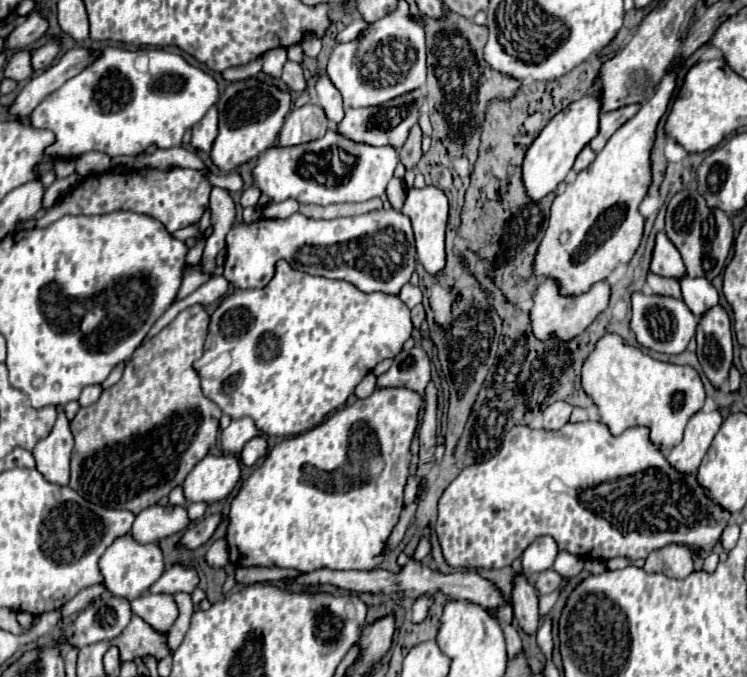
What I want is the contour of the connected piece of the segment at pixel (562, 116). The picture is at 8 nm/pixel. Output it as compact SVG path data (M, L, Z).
M595 88L589 94L585 94L581 100L563 108L541 130L541 134L529 146L525 162L523 162L523 184L527 188L527 194L533 200L541 200L549 192L557 190L557 186L565 180L565 176L571 170L577 154L597 136L599 114L601 114L601 88Z

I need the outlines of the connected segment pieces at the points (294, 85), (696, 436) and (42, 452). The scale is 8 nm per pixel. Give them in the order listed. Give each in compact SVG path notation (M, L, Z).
M287 60L283 66L283 74L281 80L291 88L291 90L305 90L305 78L303 78L303 70L297 62Z
M717 410L697 412L687 424L681 444L671 448L671 452L667 454L669 464L673 464L673 468L677 468L677 472L693 472L695 474L713 436L721 428L721 424L723 424L723 418Z
M59 412L57 422L51 434L37 442L33 448L33 458L37 462L37 470L51 484L67 486L69 484L69 458L73 450L73 436L69 430L69 420L63 412Z

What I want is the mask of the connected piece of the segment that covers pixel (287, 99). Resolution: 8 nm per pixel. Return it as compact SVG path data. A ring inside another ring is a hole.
M255 78L239 80L231 82L223 90L217 102L217 110L219 110L219 134L213 142L211 160L219 170L229 172L235 170L239 164L257 158L263 150L273 146L283 126L283 120L291 110L291 94L287 90L281 90L273 84Z

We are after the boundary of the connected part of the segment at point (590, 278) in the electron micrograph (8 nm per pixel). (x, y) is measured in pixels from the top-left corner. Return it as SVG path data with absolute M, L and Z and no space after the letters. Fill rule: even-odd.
M675 58L655 96L609 138L595 162L579 172L553 200L549 228L535 256L535 274L559 280L563 294L587 292L595 282L605 280L619 264L627 264L633 258L643 238L645 218L639 214L639 204L651 186L651 148L655 130L667 112L679 70L681 60ZM611 208L615 208L615 214L605 214Z

